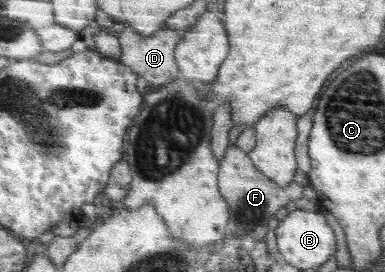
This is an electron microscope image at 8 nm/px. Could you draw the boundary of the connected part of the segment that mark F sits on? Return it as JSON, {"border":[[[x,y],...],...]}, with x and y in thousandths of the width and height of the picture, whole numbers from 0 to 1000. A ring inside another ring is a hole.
{"border":[[[613,529],[592,540],[582,577],[571,588],[569,680],[600,783],[592,868],[613,875],[616,886],[639,864],[652,864],[665,890],[688,886],[688,864],[699,846],[694,816],[704,798],[740,765],[751,739],[790,724],[782,680],[764,669],[751,673],[745,688],[727,688],[704,658],[686,651],[678,629],[657,610],[642,563]]]}

